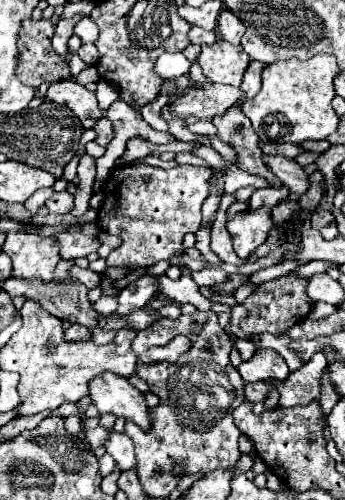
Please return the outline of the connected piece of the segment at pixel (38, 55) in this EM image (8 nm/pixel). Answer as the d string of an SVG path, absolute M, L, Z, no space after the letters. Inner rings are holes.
M26 19L22 23L18 37L20 63L16 75L24 85L38 89L42 83L52 85L60 79L72 79L66 59L58 55L50 43L54 29L56 27L50 19Z

